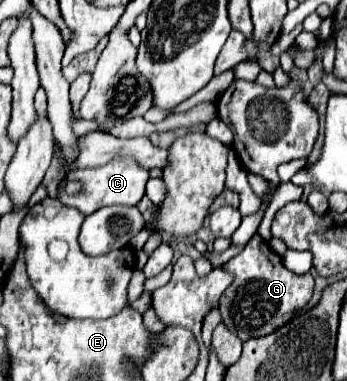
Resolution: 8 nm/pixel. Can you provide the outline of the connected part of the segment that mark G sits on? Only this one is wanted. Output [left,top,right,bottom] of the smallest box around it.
[219,236,313,342]

